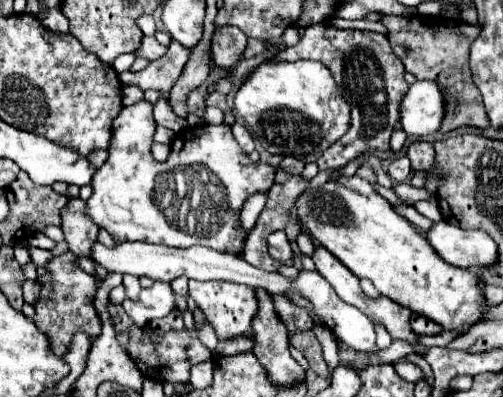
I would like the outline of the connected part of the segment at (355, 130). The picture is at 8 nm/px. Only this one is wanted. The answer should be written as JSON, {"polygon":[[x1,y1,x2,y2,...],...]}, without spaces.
{"polygon":[[311,25,305,29,295,47,287,47,273,61,317,59,335,77,343,99,351,105,351,127,347,133,327,149,317,161,319,169,339,169,365,151,389,153,389,139,399,121,399,101,405,97,409,85,405,81,405,67,393,53,389,41,381,33,359,29,335,29,325,25]]}

